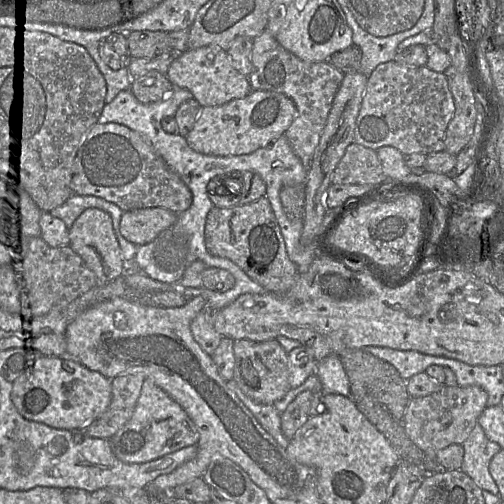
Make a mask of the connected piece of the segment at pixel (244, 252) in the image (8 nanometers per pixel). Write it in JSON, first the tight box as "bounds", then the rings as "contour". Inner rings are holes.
{"bounds":[205,196,300,293],"contour":[[[265,196],[233,208],[213,207],[206,218],[205,245],[210,254],[231,260],[268,292],[285,293],[299,278],[300,272],[288,257],[281,230]]]}

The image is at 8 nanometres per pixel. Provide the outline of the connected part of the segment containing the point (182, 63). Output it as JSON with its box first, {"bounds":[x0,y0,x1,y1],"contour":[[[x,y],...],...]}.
{"bounds":[166,46,252,107],"contour":[[[207,46],[182,52],[170,64],[166,76],[175,88],[190,91],[201,107],[222,105],[244,98],[252,91],[248,77],[233,67],[227,51],[219,47]]]}

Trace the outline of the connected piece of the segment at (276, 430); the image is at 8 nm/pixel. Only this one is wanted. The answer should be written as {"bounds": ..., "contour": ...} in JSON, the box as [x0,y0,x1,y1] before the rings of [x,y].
{"bounds":[228,379,289,448],"contour":[[[234,379],[228,382],[232,391],[241,399],[243,404],[256,417],[261,426],[276,440],[276,442],[287,448],[289,439],[283,434],[281,428],[281,413],[276,409],[274,404],[262,404],[248,397],[236,384]]]}

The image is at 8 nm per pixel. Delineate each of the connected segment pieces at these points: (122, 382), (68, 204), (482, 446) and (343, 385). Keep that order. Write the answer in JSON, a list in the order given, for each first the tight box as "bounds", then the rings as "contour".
[{"bounds":[71,374,146,440],"contour":[[[121,374],[113,378],[111,382],[112,399],[108,409],[86,429],[71,431],[82,431],[88,437],[111,440],[132,418],[145,380],[146,378],[141,374]]]},{"bounds":[51,194,123,235],"contour":[[[73,194],[64,204],[59,206],[58,208],[51,210],[53,211],[54,215],[62,218],[65,223],[67,224],[69,228],[69,235],[70,235],[70,227],[75,222],[75,220],[86,210],[90,208],[97,208],[99,210],[108,212],[107,214],[112,219],[113,229],[115,232],[115,235],[121,235],[120,233],[120,222],[121,222],[121,216],[123,214],[123,211],[117,207],[117,205],[108,202],[107,200],[104,200],[103,198],[98,198],[91,195],[78,195]]]},{"bounds":[460,424,502,495],"contour":[[[476,424],[462,446],[464,448],[464,458],[460,469],[472,478],[482,490],[497,495],[499,489],[489,472],[489,464],[502,447],[488,439],[479,424]]]},{"bounds":[315,354,351,396],"contour":[[[331,354],[320,360],[315,374],[321,382],[321,391],[324,394],[351,396],[349,379],[337,354]]]}]

